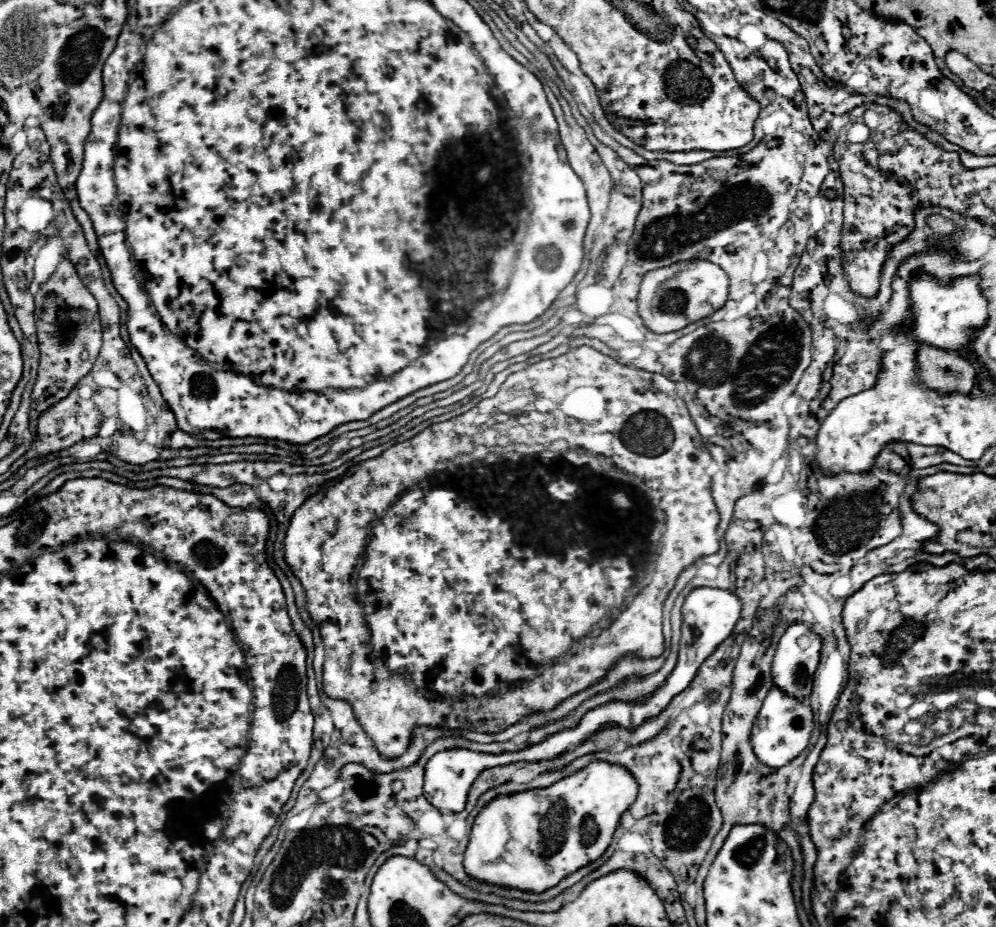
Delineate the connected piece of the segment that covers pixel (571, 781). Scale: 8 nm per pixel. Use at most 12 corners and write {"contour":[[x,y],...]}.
{"contour":[[596,761],[480,811],[464,869],[544,893],[604,855],[638,785]]}

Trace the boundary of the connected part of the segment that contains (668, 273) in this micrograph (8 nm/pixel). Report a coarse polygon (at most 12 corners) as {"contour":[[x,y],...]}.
{"contour":[[714,263],[644,275],[638,315],[654,333],[710,317],[728,301]]}

